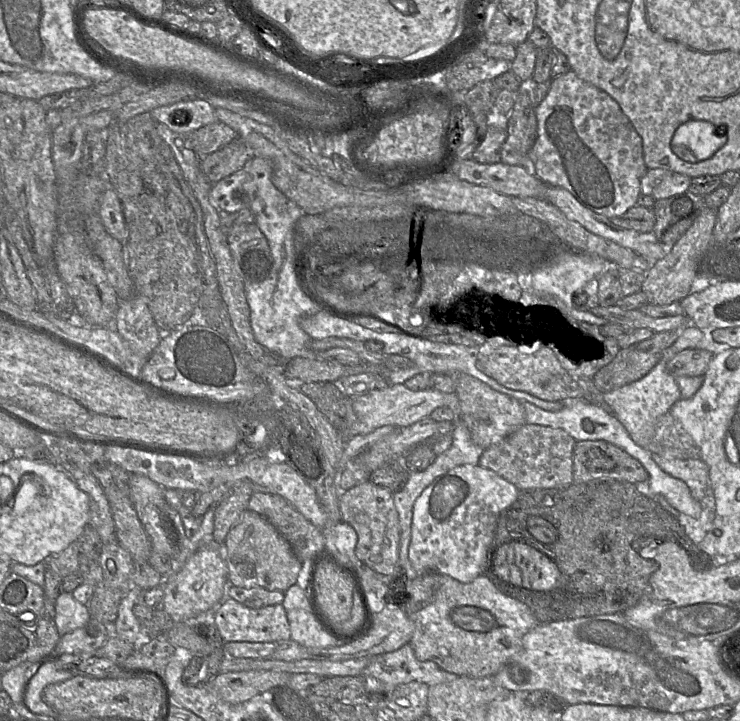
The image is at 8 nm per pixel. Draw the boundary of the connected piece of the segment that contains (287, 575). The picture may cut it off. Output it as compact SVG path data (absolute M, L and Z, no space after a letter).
M245 510L229 530L225 541L225 562L228 579L234 586L261 587L269 591L286 591L296 583L302 561L291 549L287 540L263 516Z

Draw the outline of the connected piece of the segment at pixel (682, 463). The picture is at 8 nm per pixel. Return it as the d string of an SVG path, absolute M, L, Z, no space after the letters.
M652 453L652 458L665 472L683 480L694 499L703 499L709 487L709 468L700 457L663 457Z

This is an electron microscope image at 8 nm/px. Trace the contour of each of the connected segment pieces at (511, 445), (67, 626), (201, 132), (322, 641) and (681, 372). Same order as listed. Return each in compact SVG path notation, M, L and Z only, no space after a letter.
M524 424L501 442L485 449L479 466L494 471L520 491L567 487L573 481L573 450L576 440L561 428Z
M62 592L54 603L54 622L60 637L83 627L90 620L87 606L75 600L71 593Z
M218 121L205 125L187 135L187 147L201 158L238 138L228 125Z
M309 610L287 611L290 639L306 647L329 648L337 645L336 640L324 631Z
M685 349L676 354L668 363L667 371L674 377L703 376L712 359L705 349Z

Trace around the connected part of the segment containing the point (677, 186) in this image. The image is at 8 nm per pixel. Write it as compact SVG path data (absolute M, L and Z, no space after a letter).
M648 169L641 179L641 194L655 200L669 198L688 191L690 177L667 169Z

